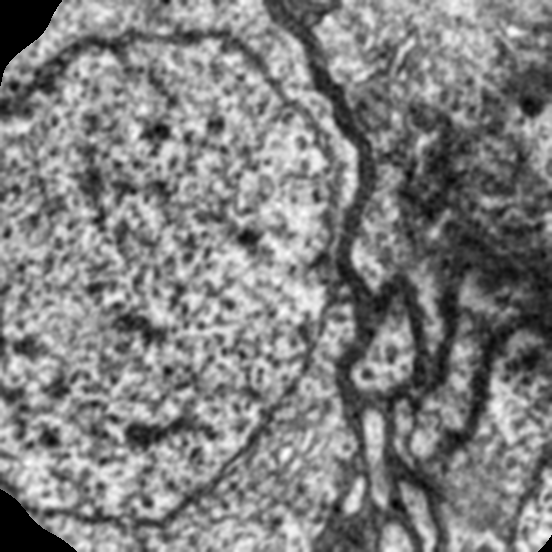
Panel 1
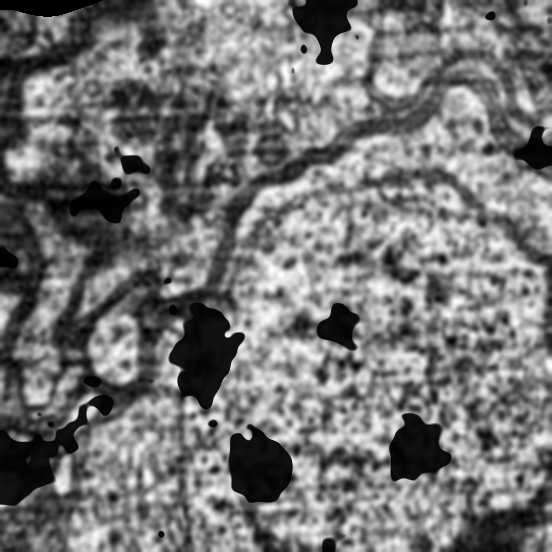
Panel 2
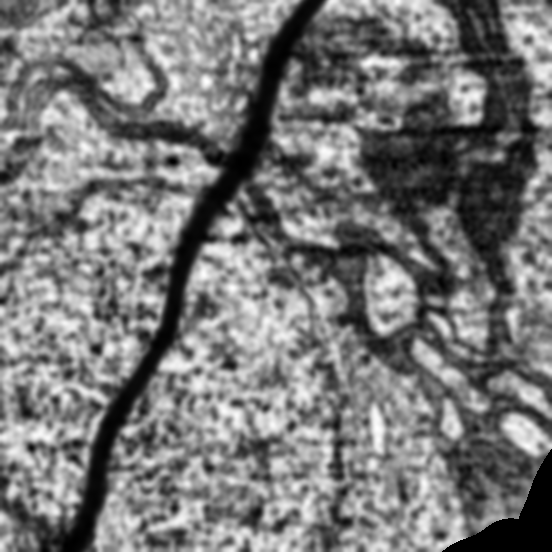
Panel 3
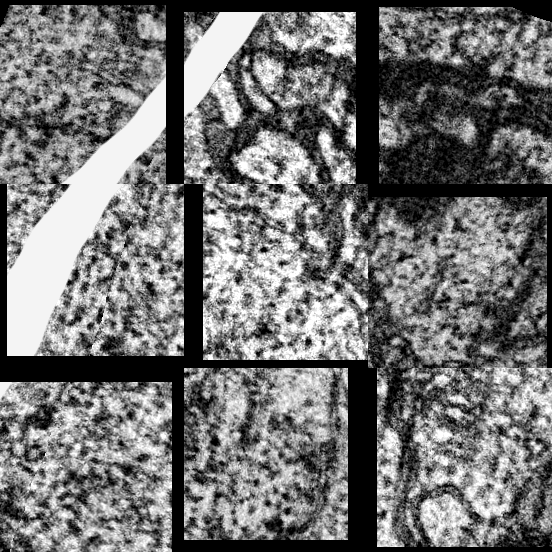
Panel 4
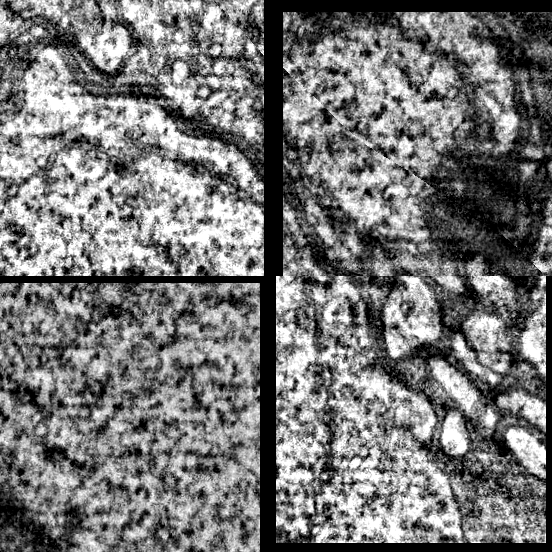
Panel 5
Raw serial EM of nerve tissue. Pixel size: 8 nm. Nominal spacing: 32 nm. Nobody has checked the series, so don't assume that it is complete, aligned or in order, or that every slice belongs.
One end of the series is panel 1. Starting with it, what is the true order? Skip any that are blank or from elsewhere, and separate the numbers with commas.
1, 2, 3, 4, 5

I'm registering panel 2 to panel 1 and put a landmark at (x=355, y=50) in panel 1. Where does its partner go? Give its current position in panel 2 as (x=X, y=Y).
(x=323, y=108)

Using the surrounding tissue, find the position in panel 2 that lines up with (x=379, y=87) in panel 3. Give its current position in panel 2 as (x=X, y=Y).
(x=102, y=144)

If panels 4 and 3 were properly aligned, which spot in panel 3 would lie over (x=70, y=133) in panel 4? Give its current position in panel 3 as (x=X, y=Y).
(x=333, y=486)

